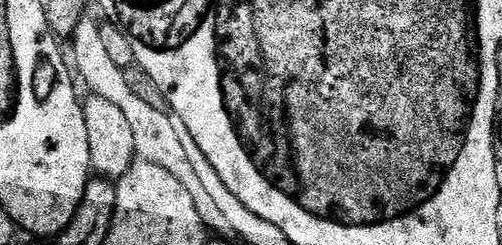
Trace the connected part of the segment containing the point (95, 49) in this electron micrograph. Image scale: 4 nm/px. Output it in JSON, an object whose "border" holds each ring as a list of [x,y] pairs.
{"border":[[[92,17],[81,19],[77,28],[73,30],[72,43],[73,59],[71,55],[71,63],[79,79],[79,74],[81,74],[82,81],[90,87],[88,90],[92,94],[111,101],[111,105],[121,109],[123,117],[127,117],[127,121],[131,121],[131,133],[135,133],[137,159],[145,159],[148,163],[154,163],[167,169],[167,173],[171,173],[171,177],[175,177],[175,181],[179,181],[179,185],[183,185],[183,189],[187,189],[187,193],[191,193],[191,197],[195,201],[195,209],[199,209],[199,217],[205,222],[206,228],[224,228],[223,213],[219,213],[215,201],[199,181],[195,168],[192,167],[187,152],[179,141],[179,133],[175,133],[174,120],[164,110],[161,112],[159,108],[152,107],[147,100],[140,99],[133,92],[132,85],[125,80],[126,72],[119,65],[115,65],[115,61],[111,61],[111,57],[107,57],[107,48],[103,45],[101,36],[101,23],[93,20]]]}

